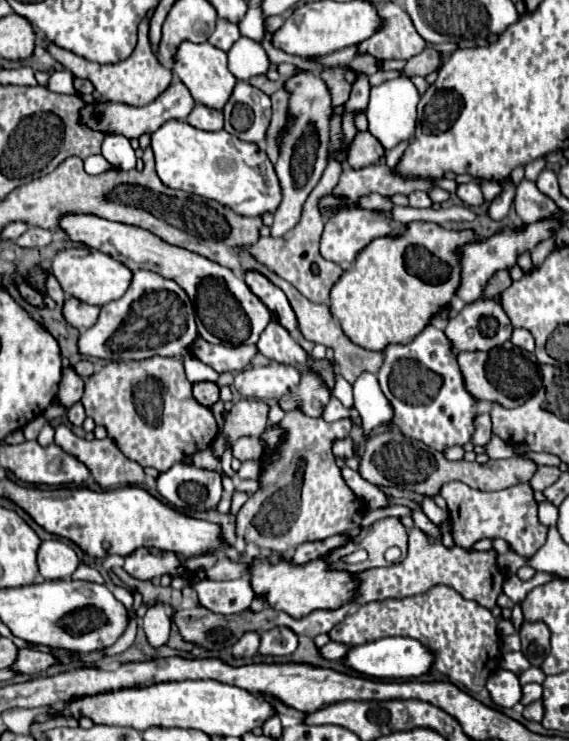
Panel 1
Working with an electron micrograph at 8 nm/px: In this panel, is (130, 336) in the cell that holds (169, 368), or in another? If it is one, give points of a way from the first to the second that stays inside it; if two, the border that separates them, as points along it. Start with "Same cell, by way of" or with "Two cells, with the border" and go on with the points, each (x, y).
Two cells, with the border (105, 362), (111, 362), (112, 360), (121, 360), (127, 362), (132, 360), (148, 359), (154, 357), (155, 355), (161, 357), (181, 358)

